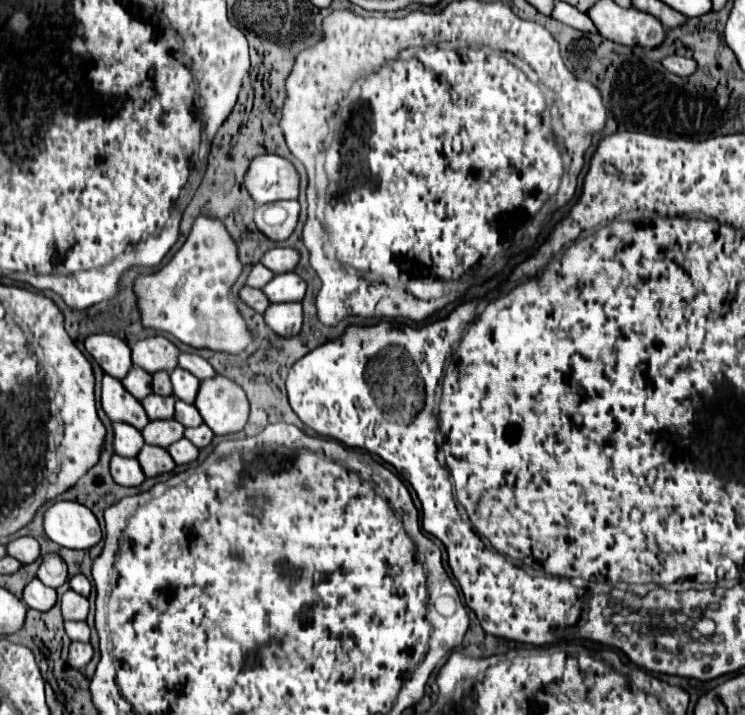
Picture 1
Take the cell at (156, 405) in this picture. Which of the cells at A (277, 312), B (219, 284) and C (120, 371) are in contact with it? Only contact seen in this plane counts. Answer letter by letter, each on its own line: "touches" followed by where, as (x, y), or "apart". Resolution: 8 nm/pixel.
A: apart
B: apart
C: apart

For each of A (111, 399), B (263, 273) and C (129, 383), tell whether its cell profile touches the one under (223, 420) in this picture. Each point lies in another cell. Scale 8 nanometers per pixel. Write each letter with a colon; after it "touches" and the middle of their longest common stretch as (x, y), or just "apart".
A: apart
B: apart
C: apart

